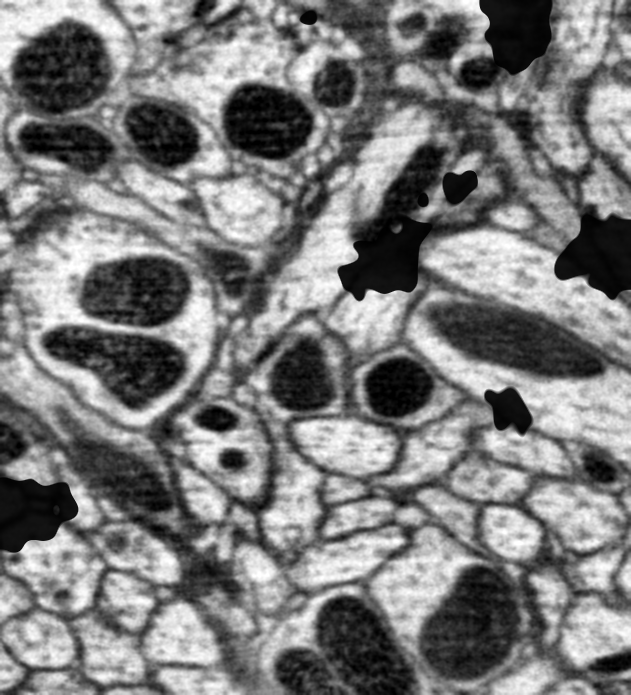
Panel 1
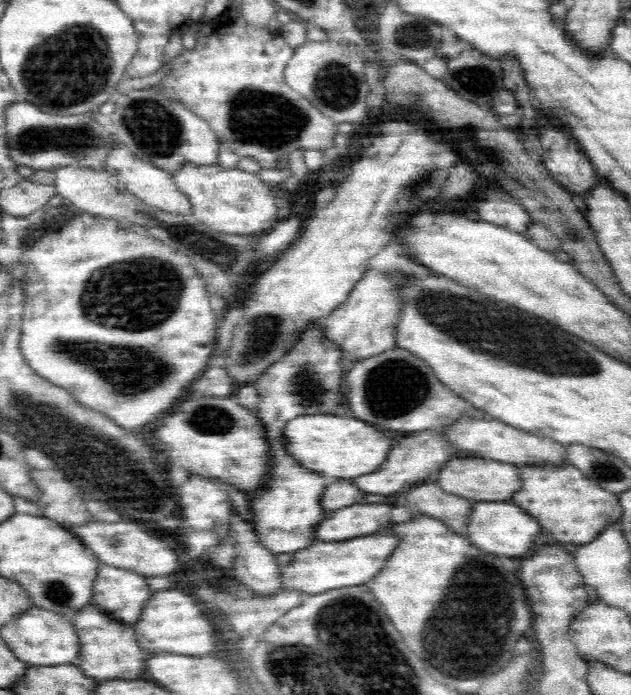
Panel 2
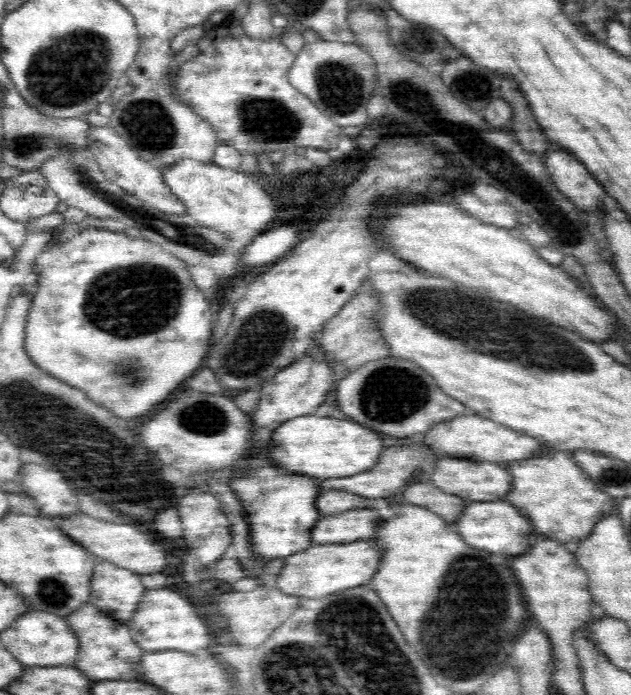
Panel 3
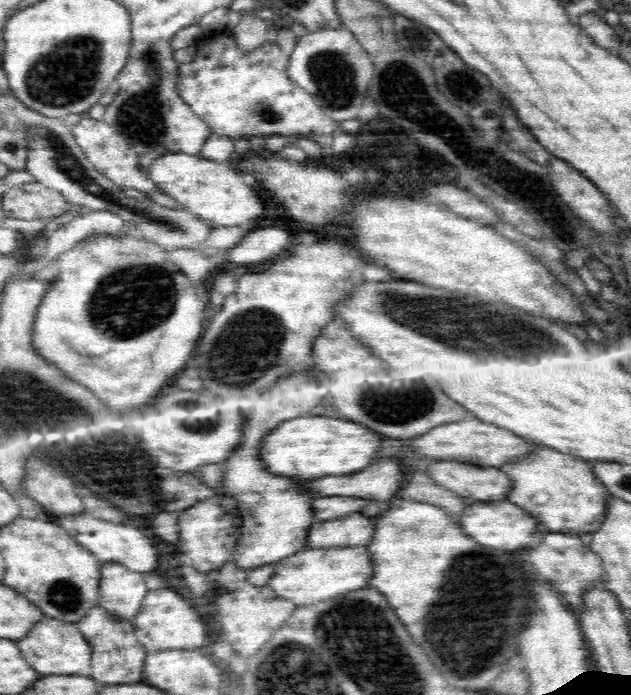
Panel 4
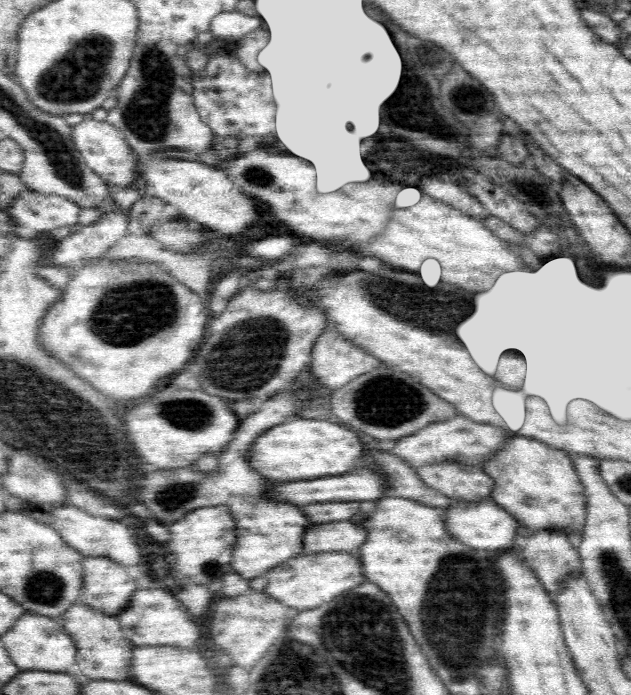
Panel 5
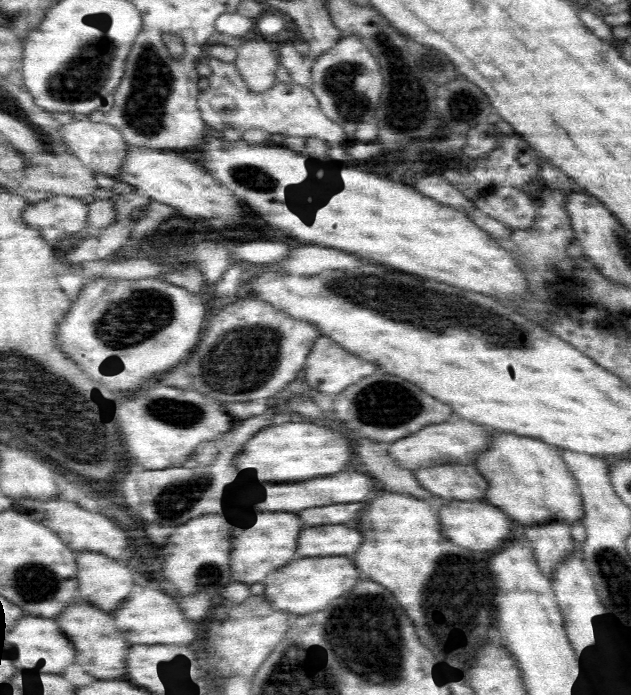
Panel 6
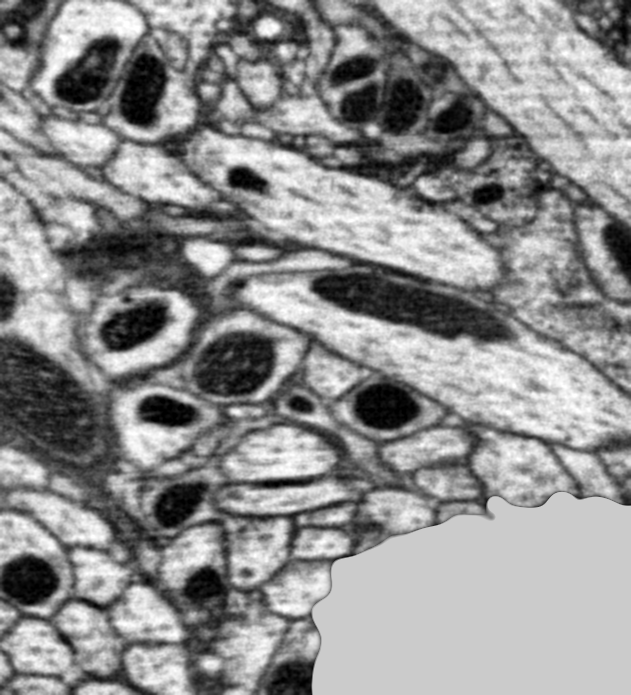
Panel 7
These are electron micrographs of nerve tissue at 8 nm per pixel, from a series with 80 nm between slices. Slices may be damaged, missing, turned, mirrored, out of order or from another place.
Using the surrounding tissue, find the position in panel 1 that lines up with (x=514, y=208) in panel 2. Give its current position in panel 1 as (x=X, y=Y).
(x=510, y=207)

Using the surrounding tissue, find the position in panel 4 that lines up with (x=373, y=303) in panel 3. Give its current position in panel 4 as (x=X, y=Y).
(x=371, y=312)

